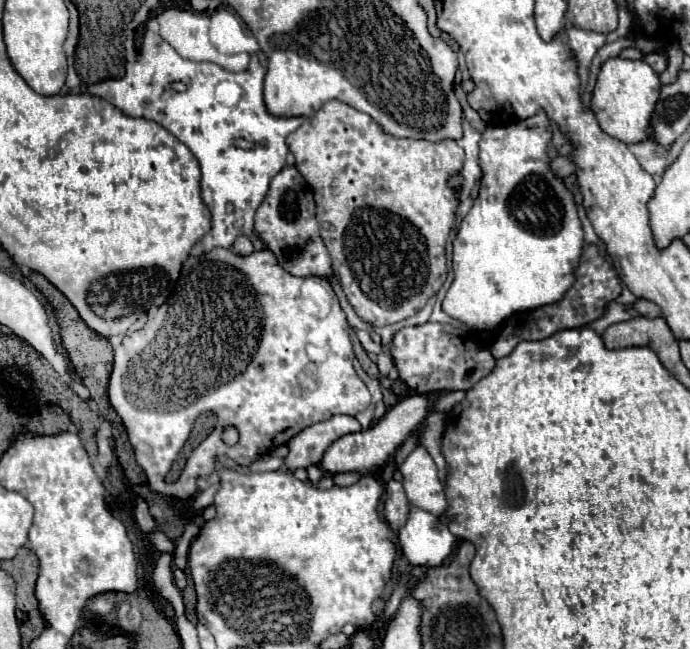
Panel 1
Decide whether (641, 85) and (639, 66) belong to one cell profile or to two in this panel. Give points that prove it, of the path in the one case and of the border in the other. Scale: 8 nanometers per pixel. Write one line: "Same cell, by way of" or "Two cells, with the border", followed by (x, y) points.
Same cell, by way of (639, 76)

